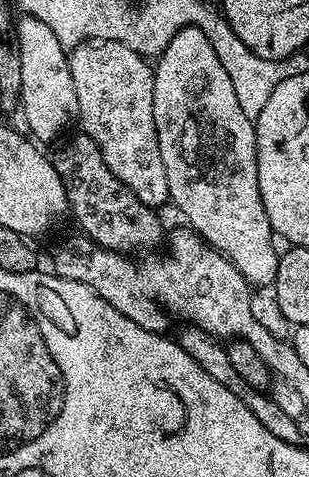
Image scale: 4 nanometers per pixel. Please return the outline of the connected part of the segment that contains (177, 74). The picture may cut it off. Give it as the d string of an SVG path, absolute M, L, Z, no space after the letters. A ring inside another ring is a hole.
M185 27L154 61L153 71L153 122L157 130L157 146L161 150L161 163L165 166L165 178L169 178L170 203L179 207L180 214L187 219L184 220L186 227L237 266L248 284L274 285L280 253L275 252L276 241L257 182L255 126L241 111L237 90L233 90L233 81L229 79L229 70L221 66L217 50L213 50L209 38L205 38L201 30Z

